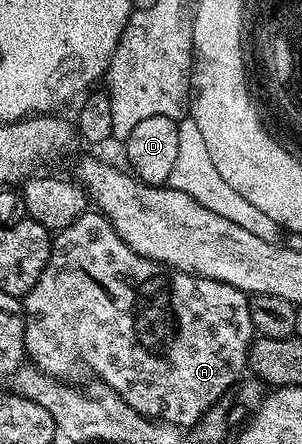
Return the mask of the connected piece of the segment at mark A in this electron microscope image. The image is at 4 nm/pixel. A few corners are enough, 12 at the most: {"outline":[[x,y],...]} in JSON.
{"outline":[[100,211],[23,298],[48,377],[194,425],[242,380],[249,297]]}

